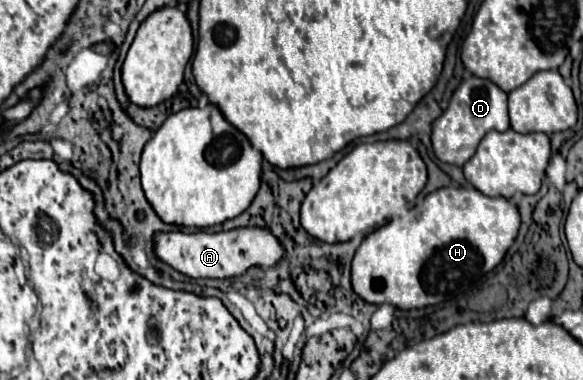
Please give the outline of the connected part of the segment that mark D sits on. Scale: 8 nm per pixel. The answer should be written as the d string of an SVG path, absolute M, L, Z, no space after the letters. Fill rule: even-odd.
M468 76L452 94L450 104L442 112L442 116L438 116L432 122L432 148L436 158L452 166L464 166L476 152L486 132L508 130L510 122L508 122L506 100L508 100L508 94L502 92L494 82L478 76Z

